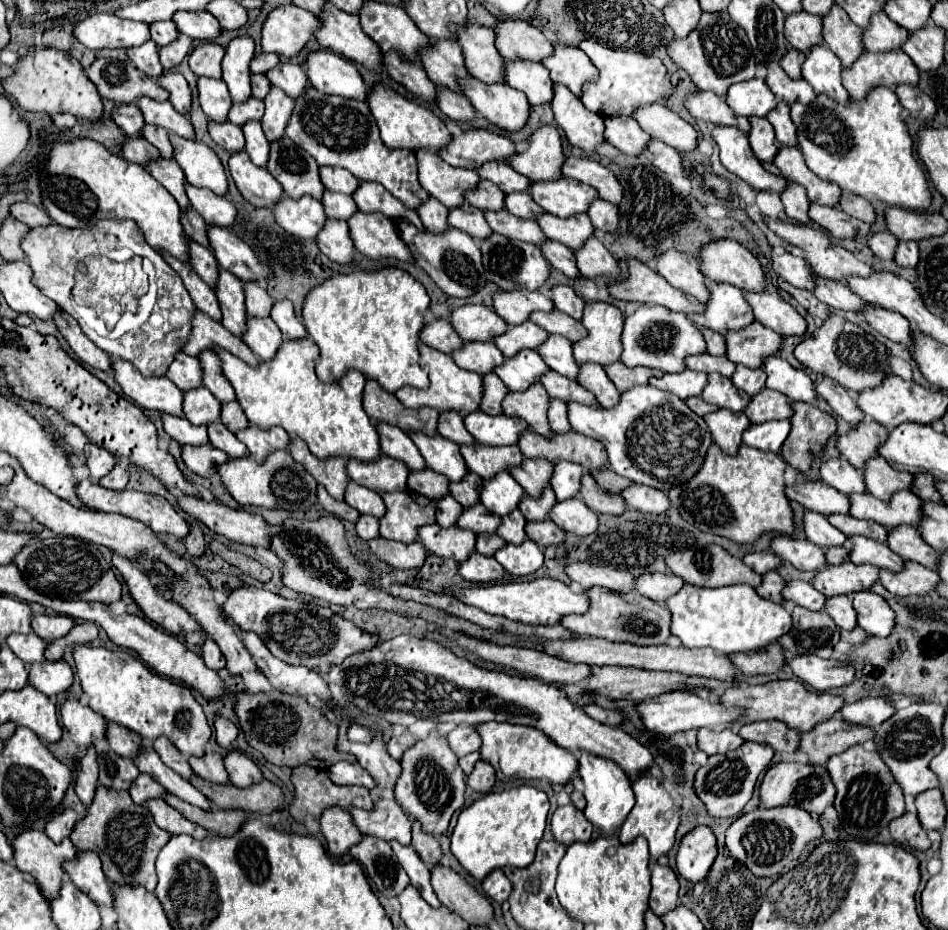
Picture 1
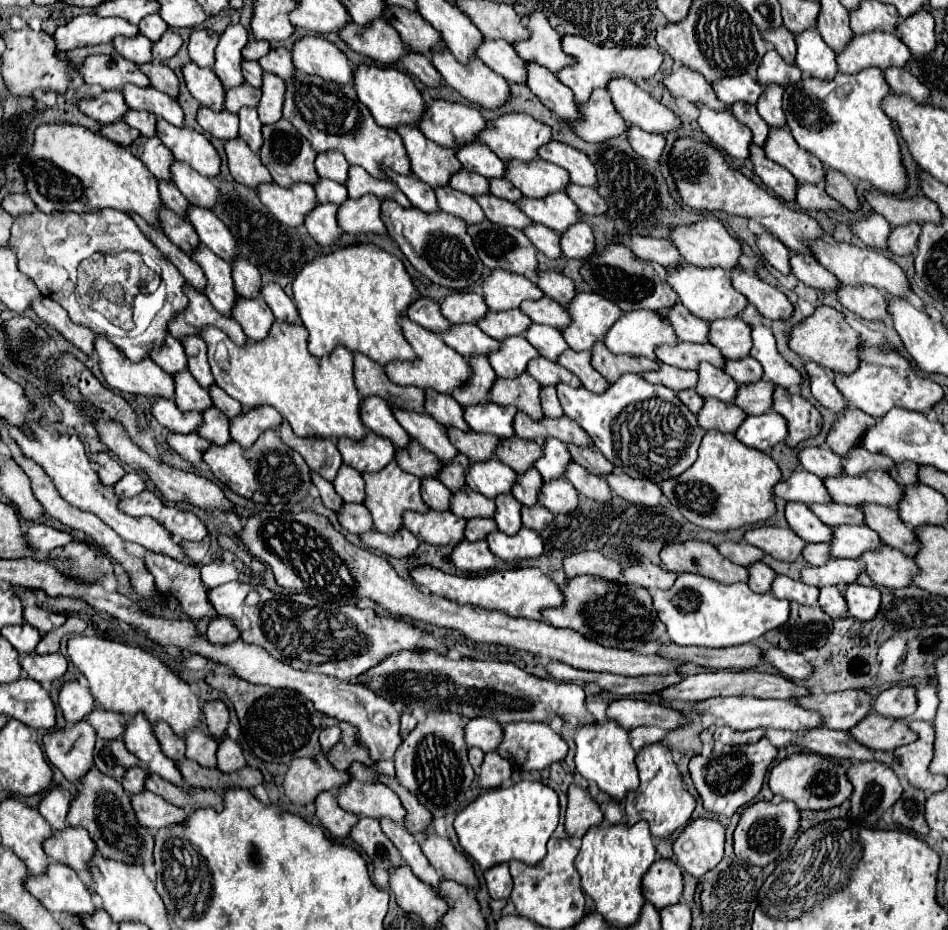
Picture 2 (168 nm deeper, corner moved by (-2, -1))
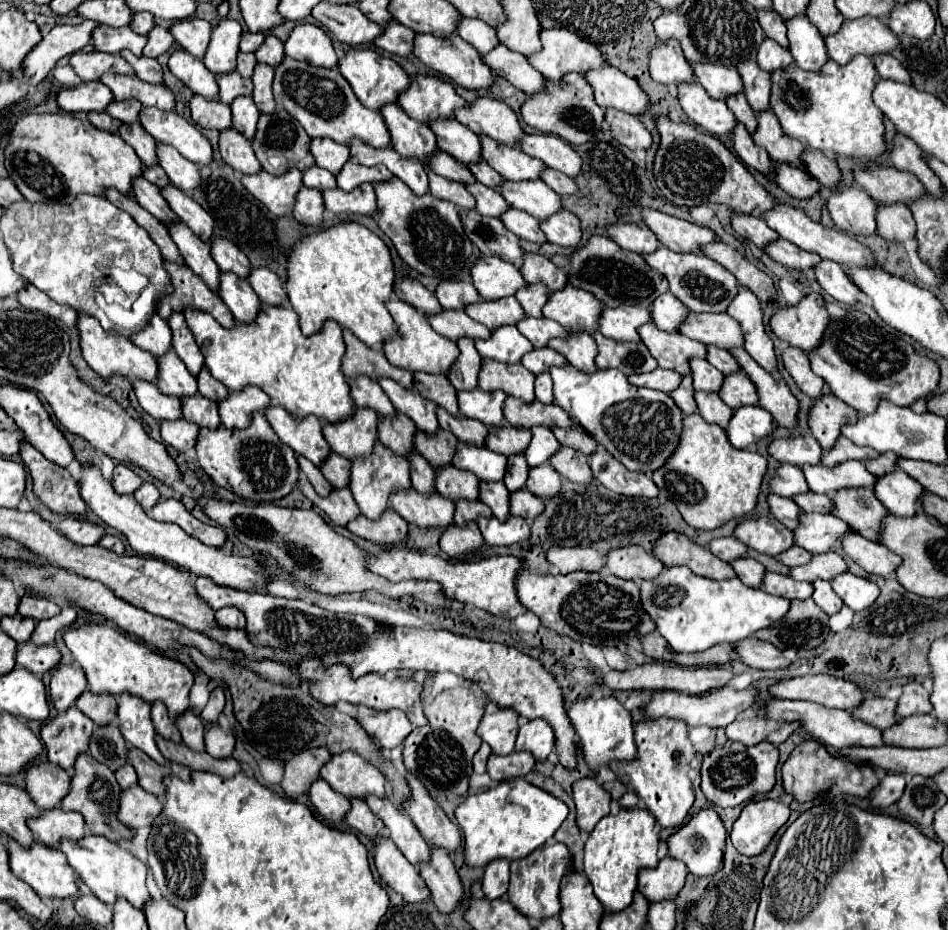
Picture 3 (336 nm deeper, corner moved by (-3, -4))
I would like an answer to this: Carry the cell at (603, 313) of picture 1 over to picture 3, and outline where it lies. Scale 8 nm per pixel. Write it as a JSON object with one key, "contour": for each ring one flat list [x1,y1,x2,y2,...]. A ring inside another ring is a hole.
{"contour":[[566,285,560,291,550,293,548,303,544,305,542,313,548,319,558,321,566,331,596,331,600,309,604,305,596,301,594,295,588,295,588,291,574,289,572,285]]}

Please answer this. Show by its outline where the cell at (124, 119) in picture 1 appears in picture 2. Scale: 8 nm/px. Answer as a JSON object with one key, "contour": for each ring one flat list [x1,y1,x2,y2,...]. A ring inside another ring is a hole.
{"contour":[[103,92,95,100,81,100,79,110,89,118,107,126,107,124,121,122,123,116,129,112,129,106,121,92]]}

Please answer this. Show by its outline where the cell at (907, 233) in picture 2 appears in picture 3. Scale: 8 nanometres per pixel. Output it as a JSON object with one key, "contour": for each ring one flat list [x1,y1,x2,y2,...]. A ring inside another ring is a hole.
{"contour":[[878,203,876,223,878,223,878,233,886,241,894,241,894,243,902,243,906,239,912,239,916,233,912,213,902,203,894,203,894,205]]}

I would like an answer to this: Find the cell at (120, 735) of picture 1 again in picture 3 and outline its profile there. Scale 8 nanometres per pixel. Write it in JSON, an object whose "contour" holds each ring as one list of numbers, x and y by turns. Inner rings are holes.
{"contour":[[84,691,78,699,76,699,76,707,88,715,96,725,108,725,116,719,116,707,118,701,114,695,108,693,90,693]]}

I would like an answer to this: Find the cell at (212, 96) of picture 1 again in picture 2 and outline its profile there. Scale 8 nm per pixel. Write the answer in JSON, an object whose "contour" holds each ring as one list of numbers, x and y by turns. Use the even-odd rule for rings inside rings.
{"contour":[[189,62,183,66,183,76,191,96,201,106,207,106,215,112,221,112,225,108,225,88,213,70,199,68,195,62]]}

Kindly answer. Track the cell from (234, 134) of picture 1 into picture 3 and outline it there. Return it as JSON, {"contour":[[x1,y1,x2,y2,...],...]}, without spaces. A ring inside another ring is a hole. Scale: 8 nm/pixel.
{"contour":[[194,95,190,101,192,121,206,129,228,129,232,127,232,111,220,99,204,99,202,95]]}

